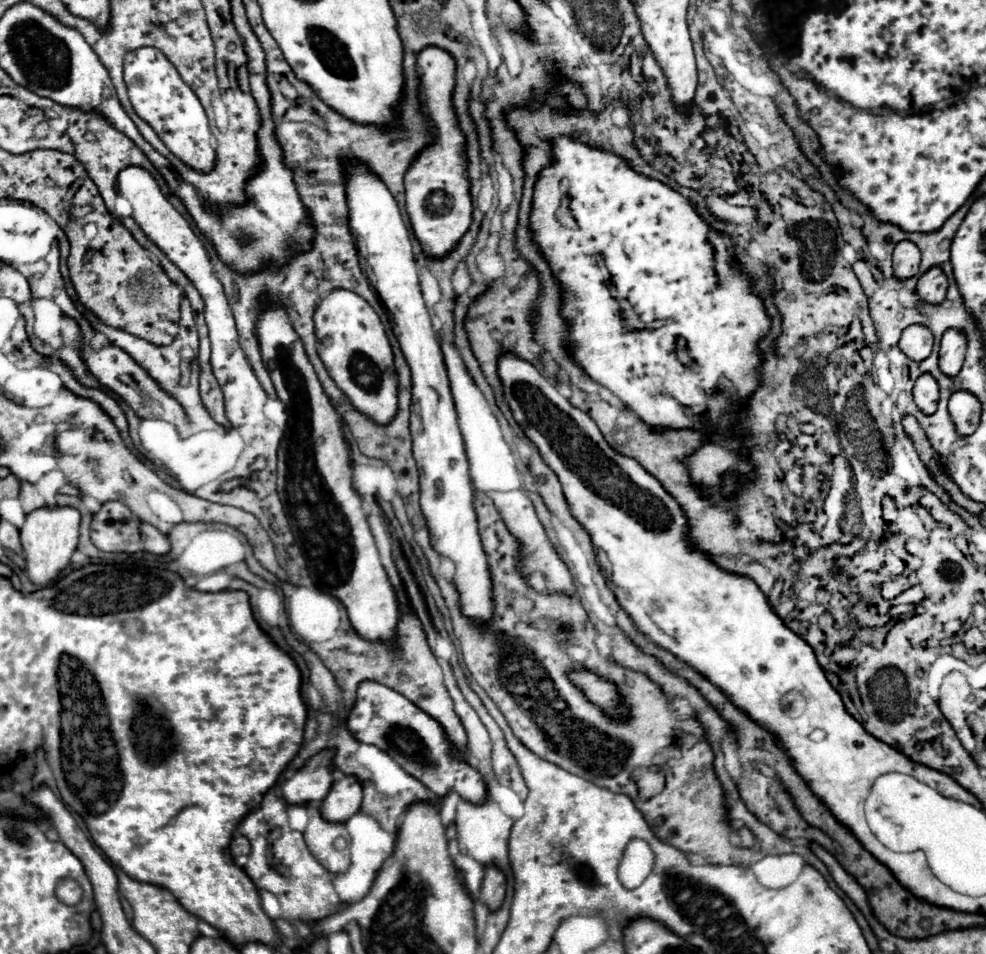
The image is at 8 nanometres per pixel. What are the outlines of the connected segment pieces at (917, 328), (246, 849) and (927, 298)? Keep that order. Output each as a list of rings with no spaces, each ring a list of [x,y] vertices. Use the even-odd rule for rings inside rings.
[[[920,324],[908,326],[902,332],[898,346],[904,352],[904,356],[908,356],[910,360],[916,360],[916,362],[926,360],[932,352],[932,334],[928,328],[924,328]]]
[[[236,834],[234,840],[230,842],[230,854],[232,854],[234,858],[240,856],[240,854],[250,854],[250,842],[248,842],[248,838]]]
[[[930,268],[926,274],[920,276],[916,294],[920,300],[924,300],[930,306],[938,306],[944,302],[948,290],[948,280],[940,268]]]

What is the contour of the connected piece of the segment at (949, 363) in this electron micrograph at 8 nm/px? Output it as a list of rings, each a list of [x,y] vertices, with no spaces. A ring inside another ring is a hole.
[[[946,330],[940,342],[938,366],[946,376],[956,376],[962,368],[966,352],[966,336],[958,330]]]

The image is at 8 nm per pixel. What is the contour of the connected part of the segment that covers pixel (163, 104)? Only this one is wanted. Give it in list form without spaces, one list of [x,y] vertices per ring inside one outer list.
[[[138,48],[124,58],[124,80],[136,114],[154,128],[166,148],[186,166],[198,172],[212,172],[216,166],[216,150],[212,146],[208,116],[194,90],[180,78],[172,62],[158,48]]]

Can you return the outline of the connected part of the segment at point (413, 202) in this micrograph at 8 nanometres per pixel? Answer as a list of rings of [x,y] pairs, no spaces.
[[[426,46],[418,56],[418,68],[422,70],[424,110],[434,122],[434,144],[428,146],[406,172],[406,210],[424,256],[440,260],[458,246],[472,224],[466,136],[458,124],[458,114],[452,104],[456,86],[456,60],[452,54],[438,46]]]

